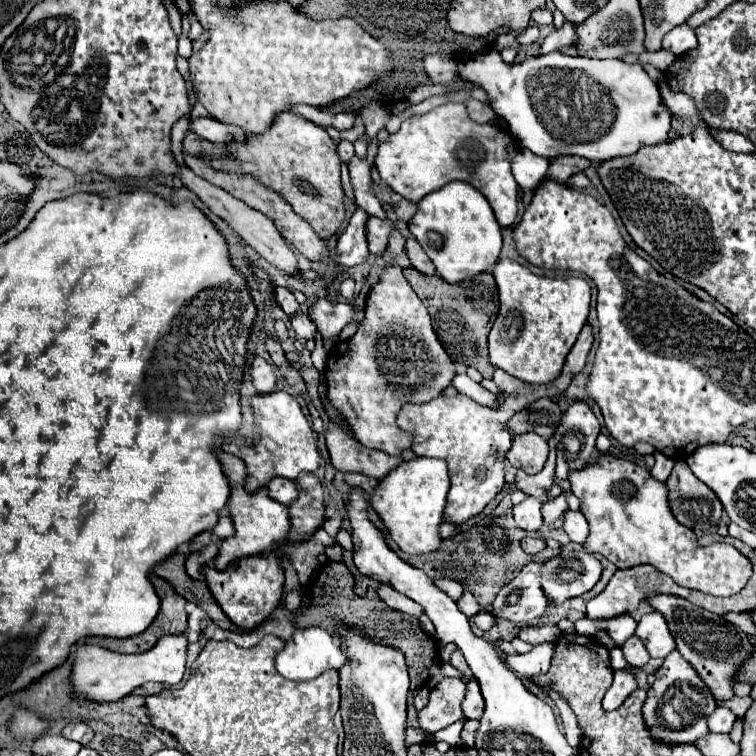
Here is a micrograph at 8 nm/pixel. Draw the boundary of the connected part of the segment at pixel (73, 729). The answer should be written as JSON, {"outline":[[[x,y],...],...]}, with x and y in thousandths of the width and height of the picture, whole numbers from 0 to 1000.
{"outline":[[[99,956],[99,959],[89,959],[81,972],[102,980],[107,985],[115,985],[123,978],[123,964],[115,956]]]}

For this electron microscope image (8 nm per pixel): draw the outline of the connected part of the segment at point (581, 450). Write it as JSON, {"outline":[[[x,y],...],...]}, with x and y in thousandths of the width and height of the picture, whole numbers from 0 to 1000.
{"outline":[[[758,533],[734,573],[737,583],[737,631],[750,634],[753,626],[771,620],[784,602],[792,557],[776,533]]]}

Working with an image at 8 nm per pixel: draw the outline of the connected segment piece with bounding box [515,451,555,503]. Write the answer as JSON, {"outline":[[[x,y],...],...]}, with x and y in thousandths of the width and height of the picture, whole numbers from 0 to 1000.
{"outline":[[[729,597],[729,604],[721,612],[718,623],[713,623],[708,628],[694,628],[692,623],[684,623],[681,644],[689,647],[697,655],[710,657],[716,665],[721,665],[724,649],[731,644],[731,631],[734,631],[734,604],[731,604],[731,597]]]}

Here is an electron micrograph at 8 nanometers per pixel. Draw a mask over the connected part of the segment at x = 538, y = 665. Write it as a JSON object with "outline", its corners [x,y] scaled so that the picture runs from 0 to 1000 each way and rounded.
{"outline":[[[713,851],[700,864],[668,866],[668,877],[681,890],[689,890],[692,896],[702,898],[702,896],[708,896],[713,890],[721,890],[726,885],[729,866],[731,866],[731,853],[729,851]]]}

